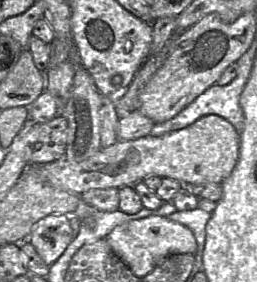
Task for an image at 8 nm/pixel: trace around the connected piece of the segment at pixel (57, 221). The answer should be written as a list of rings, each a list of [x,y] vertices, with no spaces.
[[[50,214],[32,228],[28,239],[45,264],[51,266],[72,242],[72,229],[67,214]]]

